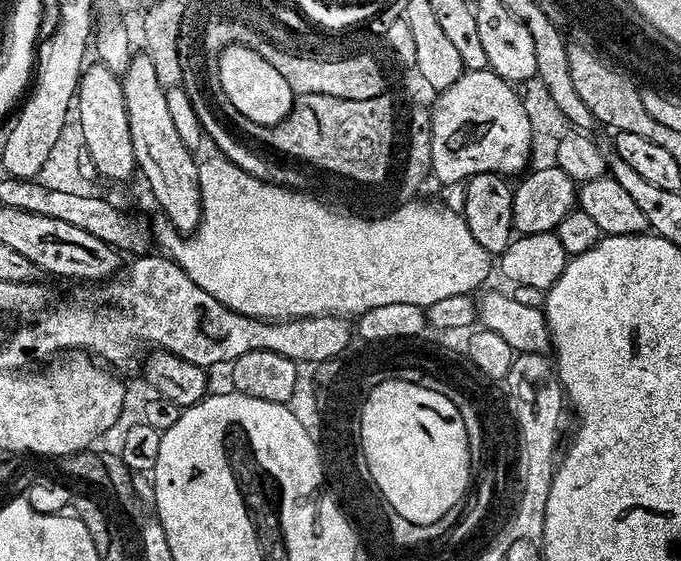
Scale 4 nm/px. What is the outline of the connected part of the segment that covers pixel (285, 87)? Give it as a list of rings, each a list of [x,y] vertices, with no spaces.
[[[232,44],[224,49],[215,61],[214,76],[222,82],[222,90],[226,90],[226,98],[234,102],[234,110],[238,114],[246,114],[250,122],[258,122],[262,126],[281,124],[292,111],[294,93],[292,87],[267,62],[267,57],[247,48],[244,45]]]

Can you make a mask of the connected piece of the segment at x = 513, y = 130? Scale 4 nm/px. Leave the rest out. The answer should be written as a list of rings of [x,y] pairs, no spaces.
[[[488,68],[473,72],[465,70],[458,82],[437,96],[440,97],[436,105],[432,104],[430,108],[433,132],[431,175],[435,179],[444,184],[459,185],[483,172],[499,172],[505,178],[512,178],[529,167],[528,155],[532,152],[534,137],[521,93],[497,72]]]

